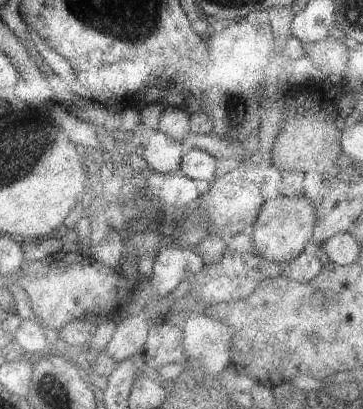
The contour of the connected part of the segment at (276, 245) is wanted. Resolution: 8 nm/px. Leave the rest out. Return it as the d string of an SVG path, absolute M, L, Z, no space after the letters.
M300 196L291 198L276 197L272 201L268 201L264 205L264 211L260 213L260 219L256 221L254 229L250 231L250 236L254 241L256 253L264 255L266 259L274 261L274 263L282 263L282 261L292 261L294 257L302 255L306 246L313 243L312 235L316 228L316 206L308 197Z

